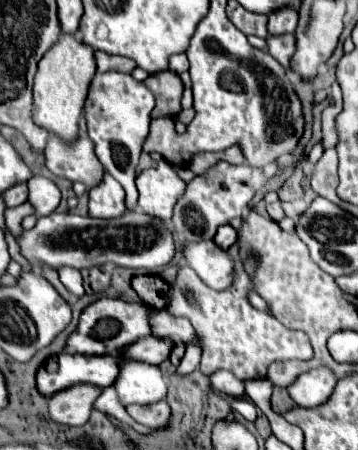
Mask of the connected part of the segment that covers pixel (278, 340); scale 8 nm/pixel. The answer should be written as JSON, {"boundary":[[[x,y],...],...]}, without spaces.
{"boundary":[[[182,266],[170,288],[170,298],[166,310],[174,316],[184,316],[192,322],[200,342],[202,342],[202,362],[200,372],[212,374],[214,370],[230,370],[240,380],[264,378],[266,368],[278,358],[310,360],[314,352],[310,350],[310,340],[298,330],[282,326],[276,318],[250,306],[246,294],[252,286],[248,274],[242,266],[234,268],[234,282],[226,290],[210,290],[194,270]]]}

